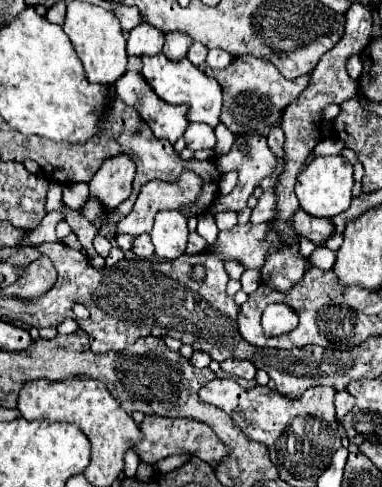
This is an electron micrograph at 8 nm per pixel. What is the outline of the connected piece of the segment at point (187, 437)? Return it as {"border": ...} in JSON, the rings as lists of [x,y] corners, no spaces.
{"border":[[[150,414],[142,420],[140,430],[144,434],[144,438],[134,446],[136,454],[140,456],[142,462],[148,464],[156,464],[172,454],[194,454],[200,460],[208,462],[210,466],[214,466],[220,458],[224,458],[230,450],[218,440],[218,436],[214,434],[212,428],[208,428],[206,424],[198,422],[198,420],[186,420],[186,418],[166,418],[166,416],[156,416]]]}

